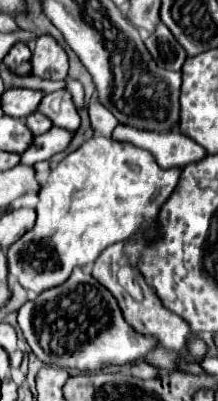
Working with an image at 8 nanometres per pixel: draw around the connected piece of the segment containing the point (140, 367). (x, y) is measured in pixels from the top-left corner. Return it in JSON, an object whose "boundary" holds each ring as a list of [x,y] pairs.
{"boundary":[[[144,361],[134,363],[132,369],[130,369],[130,373],[132,373],[134,377],[140,377],[140,379],[152,379],[152,377],[156,377],[156,369],[154,369],[152,365],[144,363]]]}

